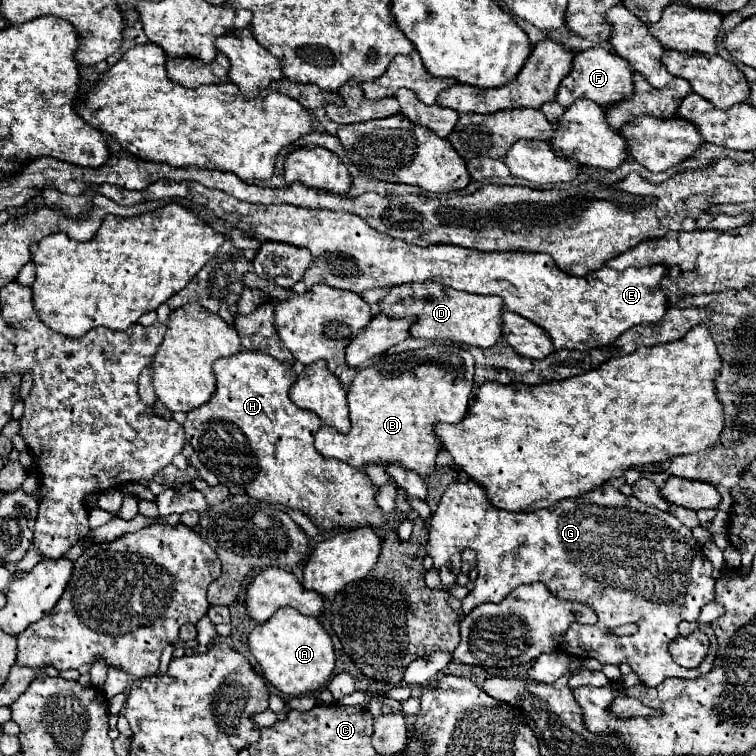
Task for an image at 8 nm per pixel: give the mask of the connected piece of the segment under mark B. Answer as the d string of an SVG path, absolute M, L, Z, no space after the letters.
M432 344L402 354L388 354L380 362L362 368L348 390L352 428L348 434L322 426L316 432L316 450L324 458L342 460L354 468L368 462L396 462L420 476L430 476L436 468L440 444L434 436L436 422L460 422L470 406L474 384L474 358L444 344Z

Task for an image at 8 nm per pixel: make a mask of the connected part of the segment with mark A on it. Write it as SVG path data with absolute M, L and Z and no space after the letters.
M280 608L268 622L258 624L248 636L248 648L262 668L264 678L286 696L318 692L332 676L334 646L322 624L294 608Z

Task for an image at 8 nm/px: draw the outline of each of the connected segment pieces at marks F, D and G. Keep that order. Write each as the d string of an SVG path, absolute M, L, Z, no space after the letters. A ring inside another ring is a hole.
M588 48L588 50L576 52L572 62L574 62L572 70L560 82L560 88L556 94L556 102L562 104L564 108L568 108L578 98L588 98L600 106L608 106L608 104L614 104L614 102L620 102L620 100L632 96L632 90L634 90L632 68L620 56L616 58L612 52L608 52L604 48Z
M436 282L402 284L392 288L390 294L382 300L382 314L394 318L416 316L416 322L410 328L410 334L414 338L454 340L454 342L480 346L480 348L494 346L500 340L502 312L504 312L504 302L498 296L478 296L478 294L458 292L454 288Z
M454 482L448 486L444 496L438 502L436 512L430 520L430 540L428 540L428 554L434 558L434 566L450 566L450 556L462 552L464 548L470 548L478 556L478 578L474 582L474 588L468 592L468 596L462 600L462 610L468 614L472 608L484 604L484 602L502 602L516 586L530 584L530 582L542 582L548 586L548 590L560 598L560 600L574 600L588 604L596 616L598 626L614 630L624 624L634 624L636 632L628 636L590 636L590 626L584 624L572 624L568 628L568 634L564 636L566 644L570 644L570 650L566 650L570 656L584 660L584 658L596 658L600 664L630 664L632 672L638 676L640 684L654 688L664 678L684 678L694 680L704 676L716 658L716 642L710 644L710 654L706 656L704 668L682 668L678 666L670 652L668 644L678 638L678 624L682 620L696 622L700 616L700 610L704 604L712 602L714 596L714 580L712 578L712 562L702 554L698 542L692 536L692 530L686 528L674 514L656 510L648 504L642 504L634 496L624 496L610 484L604 484L578 500L562 500L554 504L552 508L536 510L536 512L506 512L494 508L482 486L476 482ZM674 572L694 572L694 578L704 580L692 580L692 596L680 596L684 592L684 584L688 580L682 580L680 576L674 576Z

